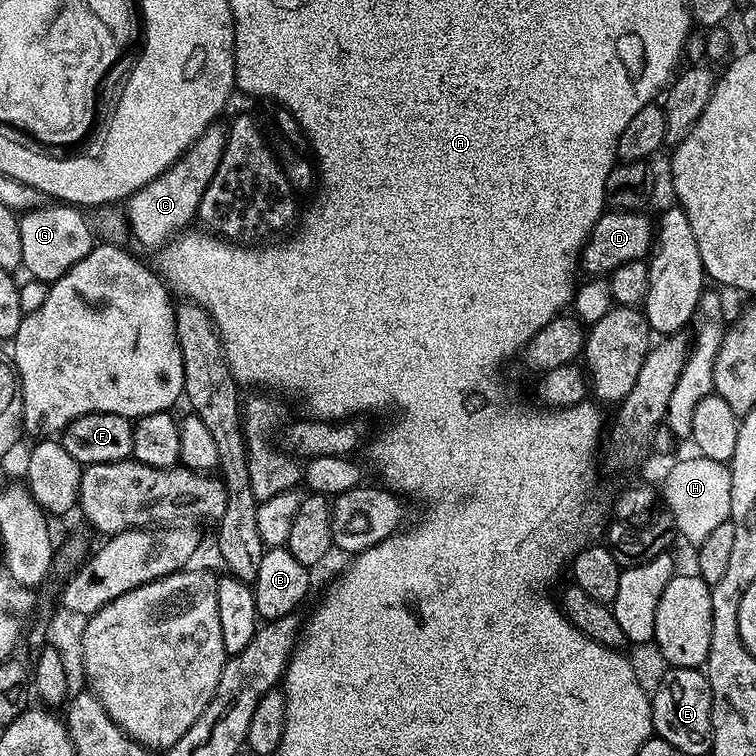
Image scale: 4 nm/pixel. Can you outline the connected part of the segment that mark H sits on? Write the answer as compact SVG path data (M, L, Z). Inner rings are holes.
M699 454L678 461L668 472L664 486L660 488L664 500L672 514L675 531L684 536L685 540L699 547L706 542L706 537L715 527L731 519L730 492L732 490L732 472L729 465L714 462Z

